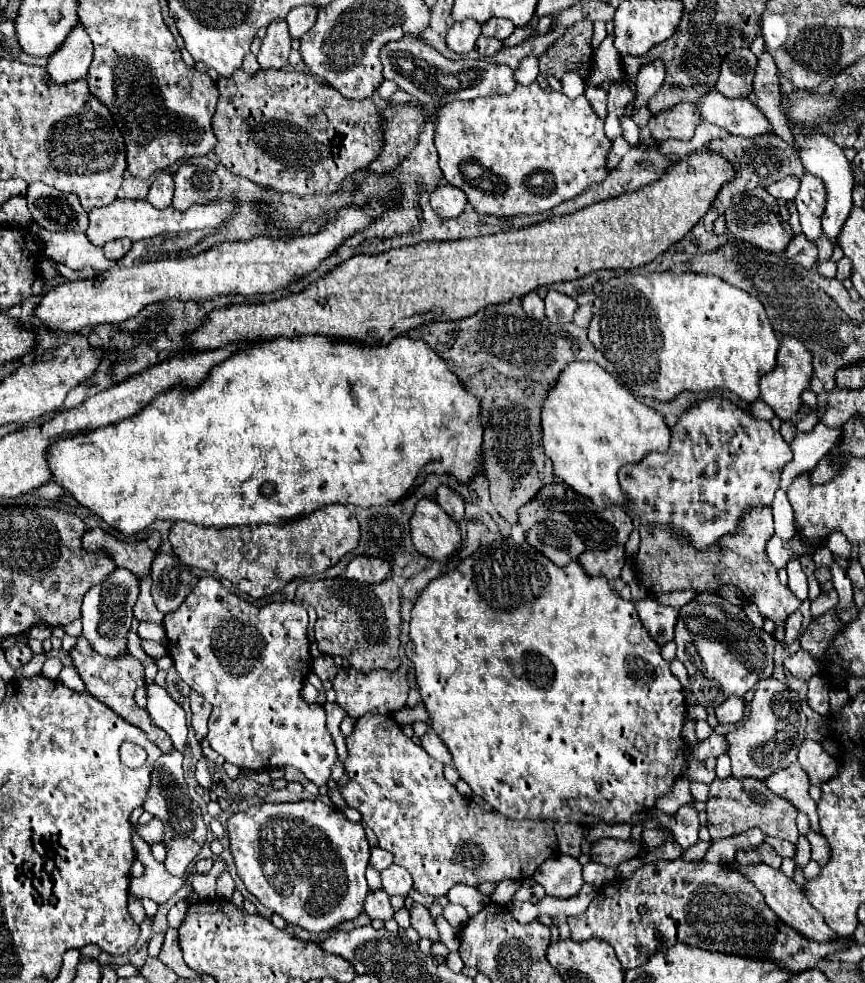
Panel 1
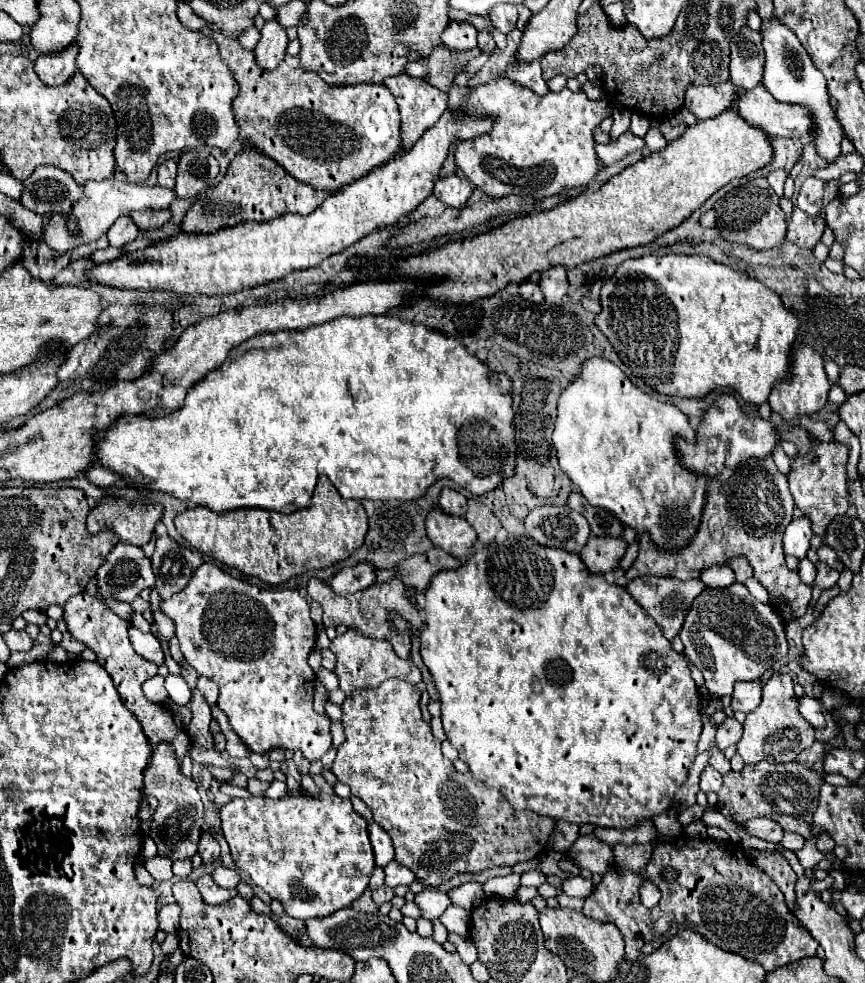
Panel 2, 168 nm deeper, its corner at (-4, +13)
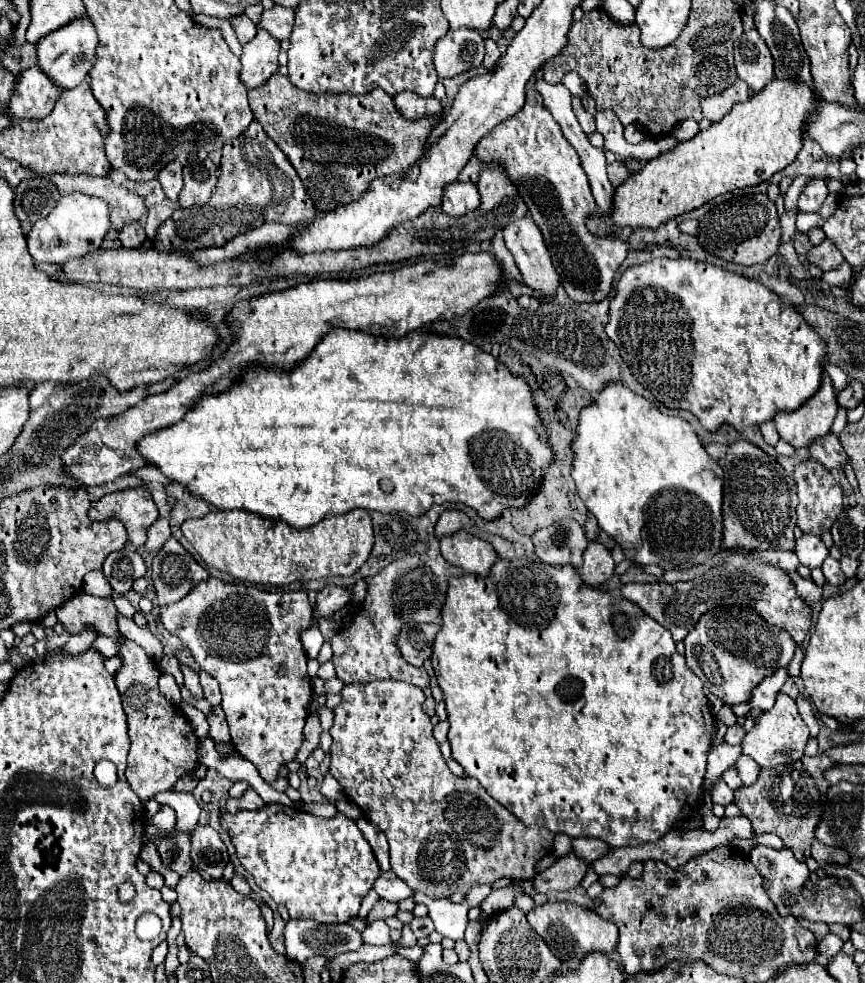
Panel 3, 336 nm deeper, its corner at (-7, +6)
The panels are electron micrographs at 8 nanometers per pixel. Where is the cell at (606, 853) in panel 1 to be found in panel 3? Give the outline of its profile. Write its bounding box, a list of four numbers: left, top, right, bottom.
[533,853,591,893]

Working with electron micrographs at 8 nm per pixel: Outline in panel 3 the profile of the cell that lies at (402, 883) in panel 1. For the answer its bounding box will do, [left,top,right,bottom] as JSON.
[373,871,413,901]

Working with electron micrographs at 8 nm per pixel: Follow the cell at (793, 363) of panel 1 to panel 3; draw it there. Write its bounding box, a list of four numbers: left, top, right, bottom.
[773,371,839,447]

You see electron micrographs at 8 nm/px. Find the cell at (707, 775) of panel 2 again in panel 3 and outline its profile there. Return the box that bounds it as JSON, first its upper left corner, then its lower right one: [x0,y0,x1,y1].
[711,781,733,807]

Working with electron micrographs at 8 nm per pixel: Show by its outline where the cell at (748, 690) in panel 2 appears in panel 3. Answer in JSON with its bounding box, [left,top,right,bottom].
[749,669,789,711]

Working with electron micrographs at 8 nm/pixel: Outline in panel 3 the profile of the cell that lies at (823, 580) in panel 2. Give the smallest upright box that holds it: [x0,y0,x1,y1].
[821,557,845,587]

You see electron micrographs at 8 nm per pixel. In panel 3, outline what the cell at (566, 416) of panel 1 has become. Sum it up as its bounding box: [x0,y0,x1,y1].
[571,383,723,571]

